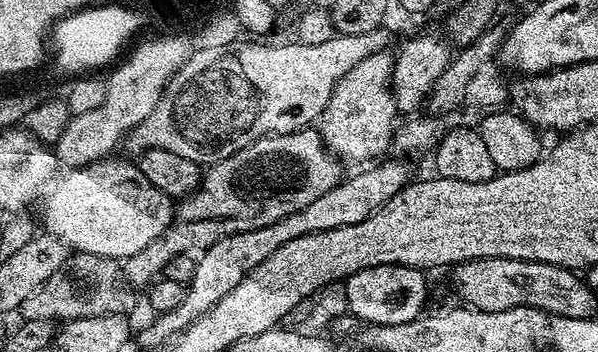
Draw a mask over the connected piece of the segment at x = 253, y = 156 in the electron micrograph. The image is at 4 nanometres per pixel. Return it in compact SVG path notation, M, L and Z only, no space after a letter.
M314 126L252 142L244 150L205 169L201 184L177 205L174 219L164 234L155 236L144 250L121 261L123 281L134 290L149 289L176 254L211 248L220 238L260 230L260 226L272 226L272 222L304 210L320 194L328 194L332 186L339 184L344 176L341 167L326 149L321 131Z

